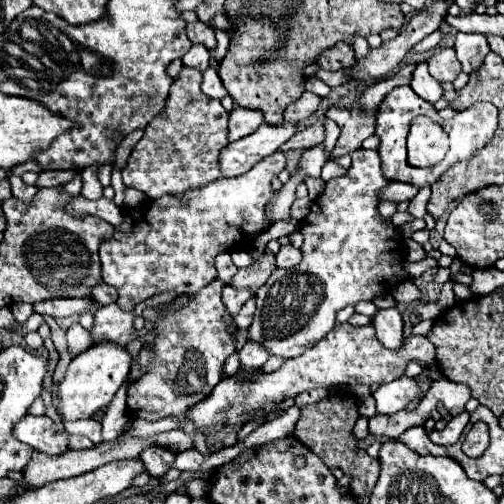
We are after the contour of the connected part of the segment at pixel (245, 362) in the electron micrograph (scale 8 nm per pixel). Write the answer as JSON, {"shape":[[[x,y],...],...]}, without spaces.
{"shape":[[[246,343],[238,351],[238,357],[240,357],[240,371],[252,371],[260,369],[270,355],[268,351],[264,351],[264,347],[256,347],[256,343]]]}

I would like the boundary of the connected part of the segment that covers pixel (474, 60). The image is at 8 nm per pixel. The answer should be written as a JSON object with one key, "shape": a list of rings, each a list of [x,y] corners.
{"shape":[[[458,33],[456,35],[456,43],[454,43],[454,51],[458,61],[462,63],[462,71],[470,73],[476,67],[480,67],[480,63],[484,61],[488,49],[486,37],[480,33]]]}

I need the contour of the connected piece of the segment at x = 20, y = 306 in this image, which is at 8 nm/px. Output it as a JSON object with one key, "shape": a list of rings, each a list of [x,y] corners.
{"shape":[[[14,303],[14,305],[10,307],[10,311],[14,313],[14,317],[16,317],[18,323],[24,323],[24,321],[28,321],[28,317],[32,315],[32,305],[30,305],[30,303]]]}

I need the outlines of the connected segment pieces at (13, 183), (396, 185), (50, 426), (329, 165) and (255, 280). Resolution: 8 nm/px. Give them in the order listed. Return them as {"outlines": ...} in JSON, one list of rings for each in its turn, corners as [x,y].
{"outlines":[[[[8,175],[8,183],[10,183],[10,189],[12,189],[12,195],[18,197],[18,199],[32,199],[32,195],[38,191],[36,187],[26,185],[18,175]]],[[[394,181],[394,183],[388,183],[388,189],[384,189],[384,191],[382,191],[380,201],[394,201],[394,203],[402,203],[402,201],[410,201],[416,193],[418,193],[418,189],[416,189],[414,185]]],[[[26,415],[14,427],[14,435],[22,443],[28,443],[36,451],[42,451],[48,455],[62,455],[70,449],[68,433],[64,431],[64,425],[52,421],[48,415],[42,415],[42,417]]],[[[326,161],[326,165],[322,167],[322,179],[324,181],[330,181],[332,177],[342,177],[342,175],[346,175],[346,169],[342,169],[336,161]]],[[[260,255],[250,267],[238,269],[238,275],[232,277],[230,285],[238,291],[240,289],[250,289],[252,293],[256,293],[266,283],[266,279],[270,277],[270,273],[274,269],[276,269],[274,255]]]]}

